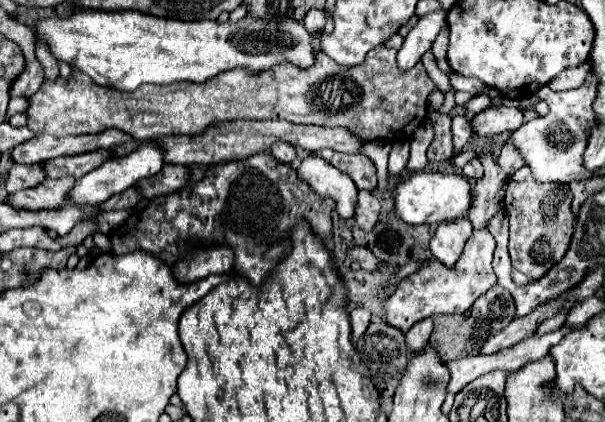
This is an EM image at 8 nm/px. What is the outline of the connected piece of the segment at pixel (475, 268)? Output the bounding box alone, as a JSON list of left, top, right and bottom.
[384,228,496,332]

